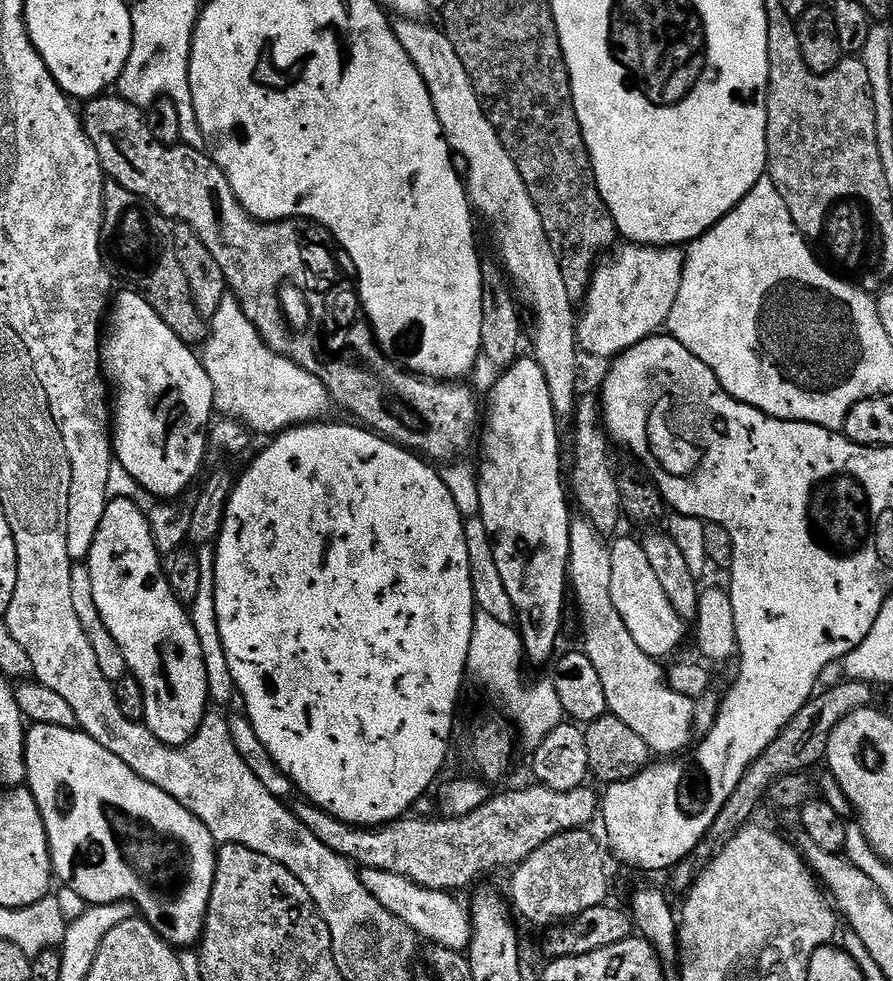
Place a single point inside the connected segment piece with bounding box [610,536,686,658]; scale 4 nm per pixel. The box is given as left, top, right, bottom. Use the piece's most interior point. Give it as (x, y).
(653, 623)

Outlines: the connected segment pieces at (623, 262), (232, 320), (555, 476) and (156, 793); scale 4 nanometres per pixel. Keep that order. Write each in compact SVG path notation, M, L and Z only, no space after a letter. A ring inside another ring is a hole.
M624 242L611 256L612 260L605 259L593 272L582 301L584 309L579 309L576 321L579 351L607 358L619 356L647 336L657 335L667 325L684 269L684 252L676 246L650 248L647 244Z
M231 294L222 298L218 314L214 314L211 318L208 335L202 345L202 359L206 374L210 378L210 386L214 386L215 411L227 419L247 424L253 433L279 434L287 432L290 428L299 428L302 424L310 424L327 417L324 415L328 412L330 397L324 383L302 366L295 364L289 356L275 352L260 337L254 322L246 318L242 306Z
M517 358L516 361L511 364L509 368L503 369L499 373L497 378L497 384L493 386L492 392L489 392L486 396L486 401L488 401L488 408L486 404L486 419L482 424L482 440L484 436L484 445L480 448L480 464L478 463L478 498L480 499L480 511L478 513L478 518L481 522L486 526L486 530L490 534L490 538L492 539L492 545L494 546L494 562L498 562L498 571L502 573L502 582L506 586L506 591L510 594L510 602L514 602L514 606L516 607L516 618L518 621L518 631L520 633L521 640L524 641L524 650L529 661L532 660L536 664L544 664L548 659L552 656L552 651L556 648L556 643L560 640L560 627L564 624L564 595L569 595L570 592L570 581L568 578L568 555L570 554L570 526L572 525L573 517L571 515L568 516L568 500L570 504L570 496L564 493L564 486L566 490L566 476L560 473L560 428L556 423L558 423L558 417L556 415L556 411L554 410L554 402L550 402L550 387L547 385L546 375L542 372L542 367L538 364L538 362L533 358Z
M32 724L27 729L24 738L24 757L28 767L28 779L26 786L34 794L38 802L38 810L42 814L42 822L46 826L48 835L48 849L52 855L52 870L57 881L60 880L72 892L77 892L85 901L85 905L109 904L110 902L122 902L129 900L137 906L139 915L148 921L148 924L157 934L166 941L166 943L175 946L180 950L188 950L193 946L199 945L200 936L204 932L204 923L206 914L210 906L210 894L214 890L214 878L216 877L216 854L218 845L215 838L210 834L207 826L200 821L182 802L170 798L166 790L158 790L154 782L146 782L118 754L110 754L106 746L102 746L94 738L87 736L84 731L76 728L63 728L53 724Z

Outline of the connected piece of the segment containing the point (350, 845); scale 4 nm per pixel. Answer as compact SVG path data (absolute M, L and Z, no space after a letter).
M535 786L536 788L520 788L517 792L504 792L501 796L493 795L487 802L478 810L474 810L470 814L465 816L453 816L451 818L435 818L436 820L428 820L432 818L418 818L422 820L412 820L413 818L401 818L394 820L390 824L381 824L379 826L353 826L342 822L338 818L334 818L330 813L323 812L320 808L317 808L314 804L307 802L300 802L300 805L295 805L294 811L298 822L302 822L302 826L306 826L306 830L310 830L310 834L314 834L314 838L318 838L318 842L322 842L322 846L330 846L330 850L334 850L338 855L347 858L349 861L355 862L363 869L373 868L374 870L386 870L390 874L402 874L402 878L410 878L414 882L418 882L422 886L427 888L433 888L439 892L451 892L455 893L456 888L468 888L475 882L479 876L484 876L487 872L492 872L495 868L508 868L511 869L517 864L521 864L527 856L534 854L534 850L538 850L538 846L542 846L546 842L550 842L550 838L554 838L558 834L563 832L575 832L577 830L584 830L589 827L588 823L592 819L597 819L598 813L602 808L602 800L592 789L592 786L585 786L583 788L575 788L574 790L566 790L565 792L559 792L558 790L550 790L543 786Z

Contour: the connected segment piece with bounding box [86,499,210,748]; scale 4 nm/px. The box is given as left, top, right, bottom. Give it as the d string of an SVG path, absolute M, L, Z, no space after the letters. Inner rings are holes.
M109 499L106 514L102 514L102 523L98 526L98 534L94 534L94 546L90 546L86 563L90 570L90 582L94 582L94 606L98 606L101 618L172 616L172 620L164 620L153 628L144 628L143 622L136 620L124 629L119 629L118 636L131 675L136 675L140 692L144 695L143 723L162 743L180 748L195 738L210 708L206 662L202 658L202 642L198 642L198 630L194 630L194 622L185 605L180 604L174 590L170 590L160 551L154 546L154 538L150 534L145 509L140 509L138 504L135 499Z

